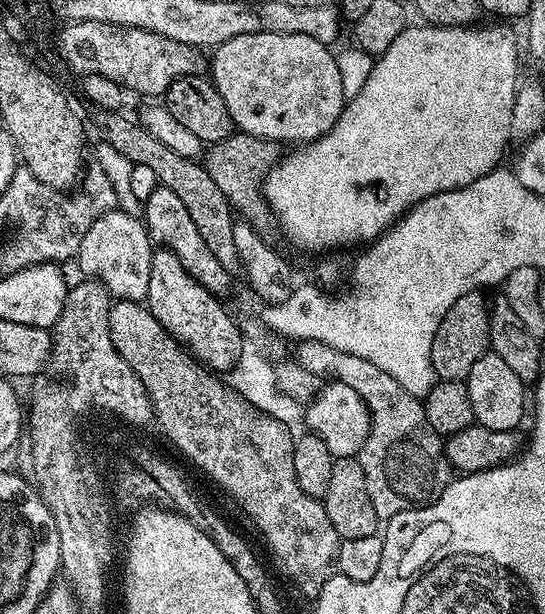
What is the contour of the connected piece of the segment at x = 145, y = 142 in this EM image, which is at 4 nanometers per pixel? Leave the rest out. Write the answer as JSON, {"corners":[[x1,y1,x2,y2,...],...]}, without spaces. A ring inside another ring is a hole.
{"corners":[[111,111,102,116,104,117,104,140,115,147,119,153,125,155,134,165,152,168,159,183,169,187,171,191,175,191,180,196,181,203,188,208,201,239,204,240,209,251,216,256,217,261,224,269,232,273,236,272,240,268,240,263,237,247,233,241,235,217,231,205,218,190,217,183,210,178,206,166,194,158,178,155,177,152,165,146,165,143,150,136,142,124,133,123,123,115]]}

